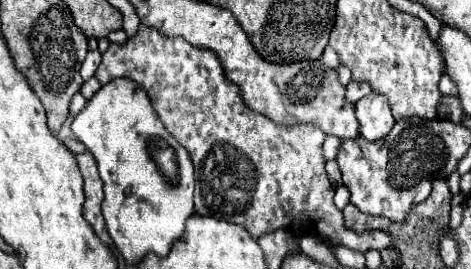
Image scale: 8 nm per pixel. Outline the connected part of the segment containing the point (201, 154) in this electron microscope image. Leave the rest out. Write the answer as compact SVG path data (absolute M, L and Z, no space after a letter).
M142 25L136 37L128 39L126 45L108 47L94 75L102 85L116 77L126 77L138 83L148 93L152 107L164 123L166 131L188 151L194 163L196 213L242 225L254 239L276 229L288 229L294 231L298 237L314 235L322 241L328 239L330 243L362 253L368 249L380 251L390 247L392 237L388 237L384 231L356 233L344 227L342 211L334 205L334 185L328 181L328 175L324 171L326 161L322 155L322 143L326 135L312 125L276 125L272 123L272 119L246 109L236 91L236 85L228 83L218 57L212 51L196 49L180 37L168 39L156 29Z

